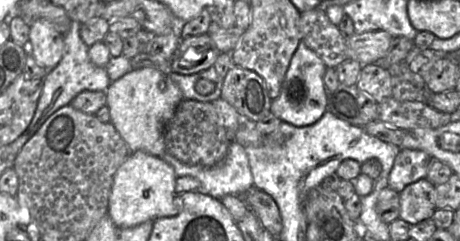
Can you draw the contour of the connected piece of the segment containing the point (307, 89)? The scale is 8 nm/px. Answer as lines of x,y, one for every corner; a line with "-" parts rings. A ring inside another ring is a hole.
303,41
293,54
278,97
271,102
270,111
281,121
306,126
317,122
327,111
327,97
324,87
324,62

